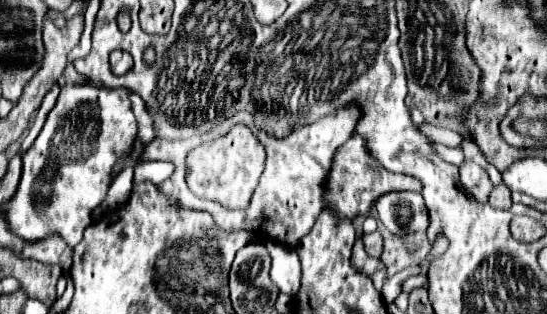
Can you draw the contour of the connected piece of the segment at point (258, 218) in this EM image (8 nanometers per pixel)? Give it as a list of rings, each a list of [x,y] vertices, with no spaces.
[[[353,105],[343,111],[337,111],[335,115],[319,119],[317,123],[299,127],[285,139],[275,139],[255,129],[255,125],[251,123],[251,115],[241,111],[231,119],[227,119],[223,125],[207,133],[207,135],[219,135],[219,129],[225,129],[227,123],[243,123],[257,135],[257,139],[265,147],[265,153],[267,153],[265,169],[259,177],[259,183],[255,187],[255,193],[247,209],[251,231],[259,231],[261,235],[267,235],[291,249],[299,245],[299,241],[309,233],[309,229],[313,229],[315,219],[325,207],[323,183],[331,169],[333,153],[337,151],[339,145],[343,145],[349,139],[349,135],[353,135],[357,117],[359,117],[359,109]]]

